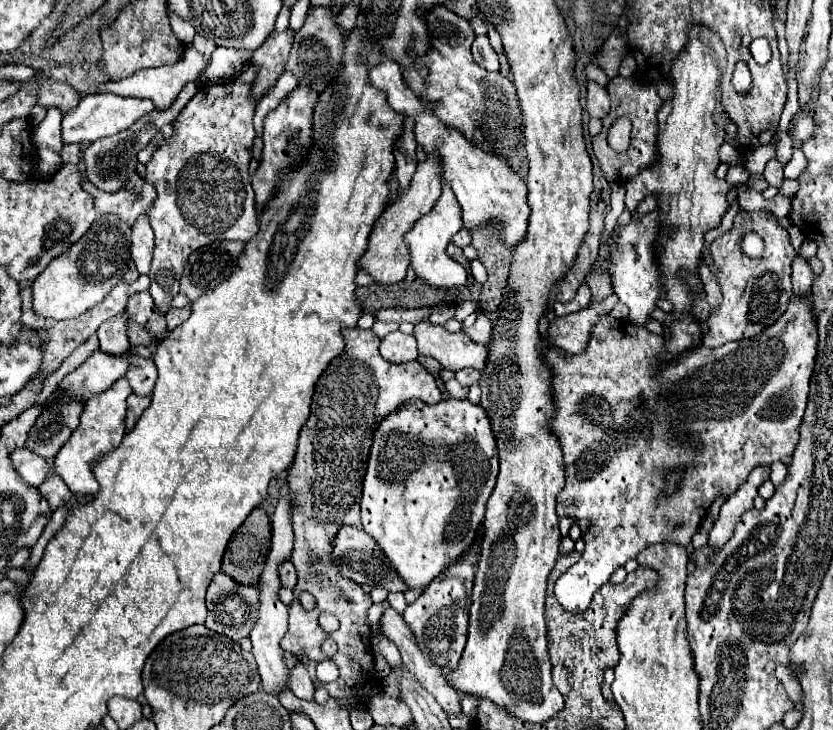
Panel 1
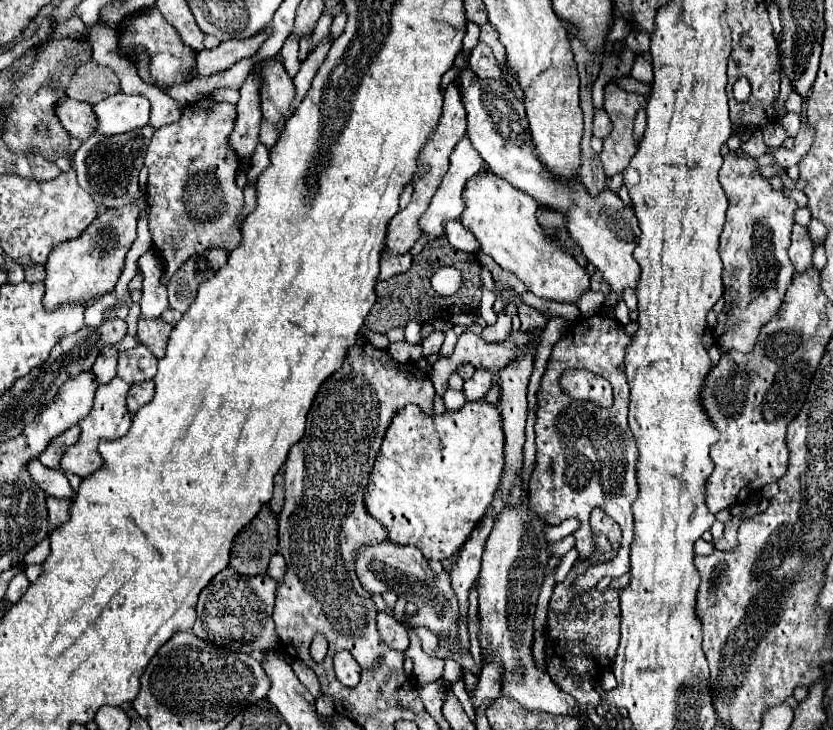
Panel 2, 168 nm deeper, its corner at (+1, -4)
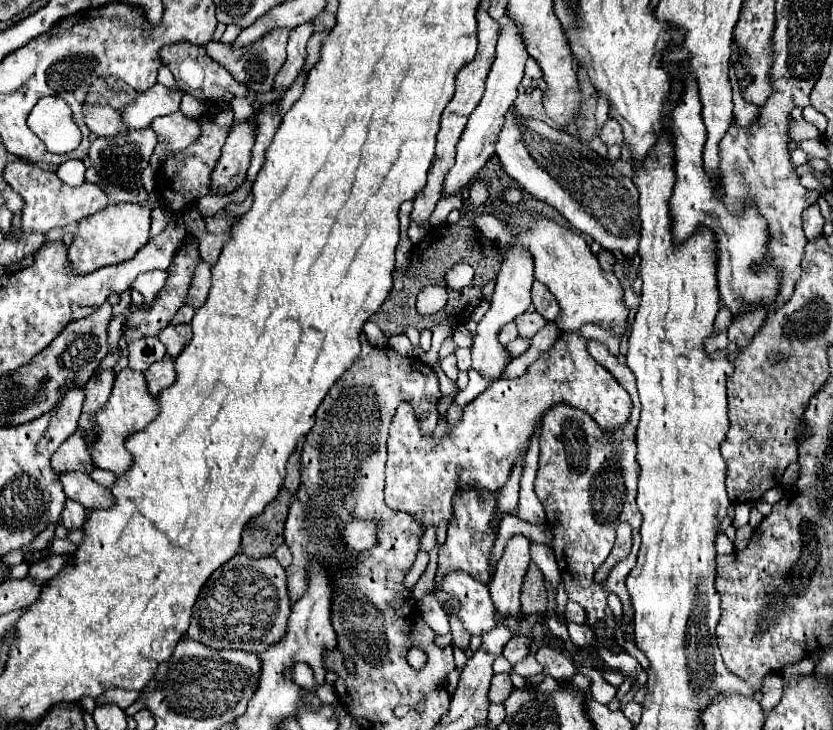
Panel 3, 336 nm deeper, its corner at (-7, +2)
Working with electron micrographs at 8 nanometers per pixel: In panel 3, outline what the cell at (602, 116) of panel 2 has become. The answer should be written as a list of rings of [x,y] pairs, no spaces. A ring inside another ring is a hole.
[[[609,118],[603,128],[601,128],[601,134],[599,138],[603,140],[603,144],[621,144],[623,142],[623,130],[621,130],[621,124],[617,124],[617,120]]]

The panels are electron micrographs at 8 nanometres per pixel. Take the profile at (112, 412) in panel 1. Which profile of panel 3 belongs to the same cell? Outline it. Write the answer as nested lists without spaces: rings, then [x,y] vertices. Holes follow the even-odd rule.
[[[131,368],[121,370],[115,376],[115,386],[113,386],[113,394],[107,400],[107,404],[95,414],[95,438],[91,442],[91,458],[93,458],[93,466],[103,468],[103,470],[111,470],[113,474],[123,474],[129,466],[131,466],[131,456],[127,454],[123,440],[127,438],[127,434],[143,430],[155,416],[157,416],[157,400],[153,396],[149,396],[149,392],[145,390],[145,376],[141,372],[135,372]]]

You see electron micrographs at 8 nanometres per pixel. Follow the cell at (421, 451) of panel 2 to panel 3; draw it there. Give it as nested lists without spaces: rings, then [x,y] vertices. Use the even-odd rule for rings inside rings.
[[[563,332],[555,346],[541,354],[539,360],[535,360],[525,376],[515,380],[499,378],[495,380],[483,394],[479,394],[473,402],[469,402],[463,408],[463,416],[459,422],[449,424],[443,438],[435,436],[423,436],[419,418],[415,416],[415,410],[408,402],[401,402],[395,416],[393,426],[389,432],[387,442],[387,480],[385,480],[385,504],[391,510],[407,512],[415,518],[423,528],[439,524],[449,526],[453,522],[453,498],[457,490],[461,488],[473,488],[473,490],[487,490],[497,492],[509,478],[513,462],[517,460],[517,454],[521,450],[529,448],[529,438],[533,434],[535,424],[541,420],[545,410],[555,406],[557,402],[567,402],[575,408],[581,408],[589,412],[603,430],[611,430],[623,422],[627,422],[631,412],[631,398],[627,390],[613,378],[609,370],[605,370],[599,362],[595,362],[587,352],[587,340],[575,332]]]

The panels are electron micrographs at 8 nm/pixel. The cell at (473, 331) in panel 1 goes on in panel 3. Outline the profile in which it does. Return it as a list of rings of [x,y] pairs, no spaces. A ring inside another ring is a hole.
[[[515,322],[505,324],[505,326],[501,328],[501,332],[499,332],[499,342],[505,346],[505,344],[513,342],[515,338],[517,338],[517,328],[515,328]]]

